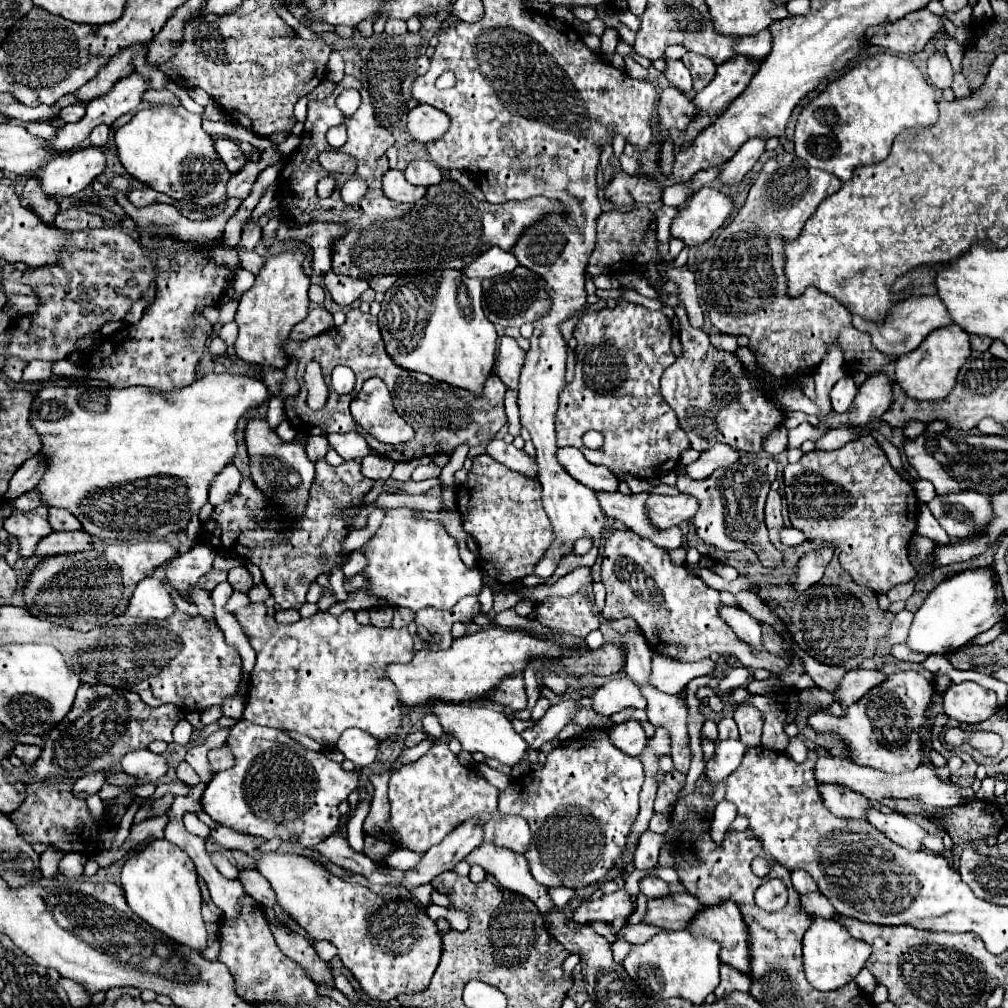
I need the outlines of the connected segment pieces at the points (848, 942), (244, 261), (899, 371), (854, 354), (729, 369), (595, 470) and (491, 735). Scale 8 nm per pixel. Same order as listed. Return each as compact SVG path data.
M813 919L811 927L805 933L803 939L803 963L805 963L805 975L807 981L817 991L833 991L843 987L845 983L853 981L857 973L865 967L865 961L871 955L871 945L865 941L859 941L851 937L851 933L835 919Z
M241 251L241 267L243 269L247 269L255 275L257 269L261 269L261 265L263 265L261 255L257 255L255 251Z
M949 325L931 331L925 341L911 351L909 355L903 355L895 361L895 379L903 387L903 391L919 401L937 401L947 397L953 391L953 385L957 381L957 373L961 365L965 365L967 357L971 355L971 343L969 335L959 325Z
M785 153L779 157L769 159L763 169L759 171L755 183L749 189L747 201L743 207L735 213L731 223L719 233L713 247L707 251L703 263L701 263L701 303L705 313L709 315L711 323L727 335L747 335L749 337L749 349L755 355L755 363L777 379L791 379L797 373L809 373L813 371L823 355L827 353L829 345L835 341L843 345L845 351L845 363L849 367L855 367L857 371L863 371L867 375L883 371L891 357L873 349L873 343L867 333L857 331L851 325L851 313L841 307L839 301L833 301L827 293L821 293L819 289L805 289L801 297L789 297L787 285L785 285L785 251L783 245L795 237L799 237L801 229L805 227L807 219L813 215L813 211L819 207L819 203L829 197L831 193L841 189L841 181L827 171L813 169L807 165L807 161L801 161L793 153Z
M681 305L675 307L675 315L679 319L683 355L665 369L661 377L661 395L677 413L679 425L687 433L691 447L695 451L707 451L715 443L725 443L741 453L759 453L763 449L763 439L783 423L783 411L751 387L737 355L715 349L703 329L691 327Z
M561 447L557 451L557 459L571 477L575 477L579 483L587 485L593 491L611 491L613 493L619 487L619 479L613 477L613 473L609 473L609 469L605 469L603 465L599 467L599 465L589 463L583 457L583 453L575 447Z
M433 701L429 703L431 713L439 719L443 731L447 735L453 735L461 741L463 749L469 753L481 751L485 757L499 759L505 765L515 765L527 755L527 743L521 739L519 733L515 733L511 721L507 715L493 711L483 705L469 705L469 703L445 703L445 701Z

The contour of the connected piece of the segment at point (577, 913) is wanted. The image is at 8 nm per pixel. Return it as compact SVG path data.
M617 879L619 891L611 895L601 895L583 901L573 911L573 921L607 921L613 923L617 917L627 917L633 913L633 901L623 889L623 879Z

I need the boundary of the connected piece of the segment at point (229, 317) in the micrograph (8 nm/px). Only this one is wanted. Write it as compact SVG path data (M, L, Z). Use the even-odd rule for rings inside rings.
M230 301L224 305L221 305L219 322L223 322L223 324L225 324L229 321L233 321L235 318L237 308L238 308L237 301Z

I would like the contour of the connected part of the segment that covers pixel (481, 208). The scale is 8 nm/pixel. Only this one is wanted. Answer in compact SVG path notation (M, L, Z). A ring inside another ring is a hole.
M345 77L329 99L309 103L305 131L301 137L301 147L285 159L277 179L275 197L279 201L279 209L287 219L293 221L295 227L301 227L305 217L313 217L313 223L347 225L349 233L333 243L333 273L363 279L377 293L385 293L401 275L435 269L463 269L471 263L471 259L485 253L489 247L501 247L509 251L529 225L533 225L543 215L561 209L559 201L549 201L547 197L531 197L525 201L493 205L475 199L453 179L443 179L439 185L429 187L425 197L417 203L397 203L387 199L381 189L381 177L389 169L385 151L395 143L395 137L375 121L371 97L355 77ZM343 89L357 89L361 93L361 107L351 117L345 117L335 103ZM333 125L347 127L347 143L339 147L339 151L357 159L359 167L355 177L365 179L369 185L367 197L363 197L359 205L347 205L341 199L341 187L349 179L347 175L333 175L337 187L335 193L327 199L319 199L315 189L319 179L329 175L319 165L319 153L333 149L325 139L327 129Z

